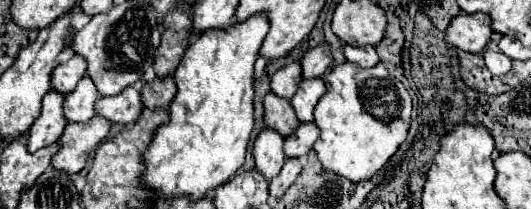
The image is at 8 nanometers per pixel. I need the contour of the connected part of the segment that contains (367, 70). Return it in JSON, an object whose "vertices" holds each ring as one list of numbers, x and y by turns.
{"vertices":[[345,45,345,57,347,63,335,65,325,77,327,93,315,107,315,123,321,135,313,149,325,171,359,183,379,173,407,139,411,97,407,89,397,85,397,79,387,73,385,65,379,63,379,55,373,47]]}

